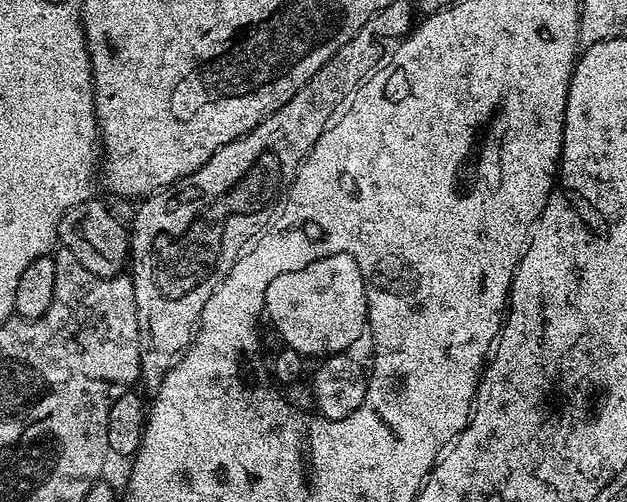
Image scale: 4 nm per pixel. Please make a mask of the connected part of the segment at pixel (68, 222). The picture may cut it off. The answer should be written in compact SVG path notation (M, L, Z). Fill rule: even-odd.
M99 198L87 199L85 203L74 205L62 217L56 234L61 248L70 253L82 265L82 269L90 269L98 277L114 277L125 270L130 259L130 235L124 227L108 212L104 203L99 203Z

